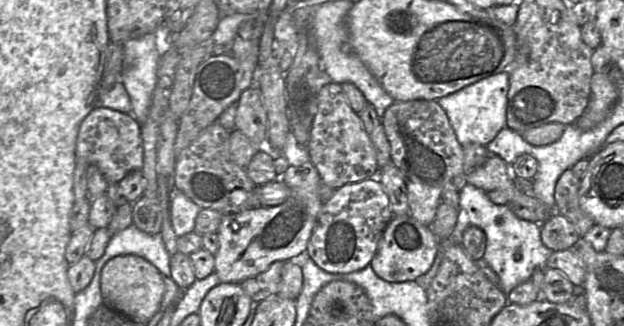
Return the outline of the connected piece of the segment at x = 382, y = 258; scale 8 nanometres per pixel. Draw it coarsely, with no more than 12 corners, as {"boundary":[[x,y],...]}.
{"boundary":[[410,213],[393,215],[370,262],[389,282],[415,281],[440,241]]}

